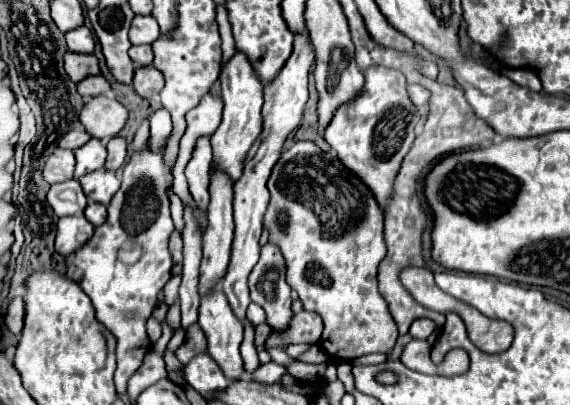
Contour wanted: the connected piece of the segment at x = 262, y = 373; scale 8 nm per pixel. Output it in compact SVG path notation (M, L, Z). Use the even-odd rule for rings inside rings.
M266 363L266 365L260 365L254 373L250 373L250 379L252 381L256 381L256 383L260 383L260 385L272 385L272 383L276 383L278 379L280 379L280 375L284 375L286 373L286 369L282 367L282 365L278 365L278 363Z

